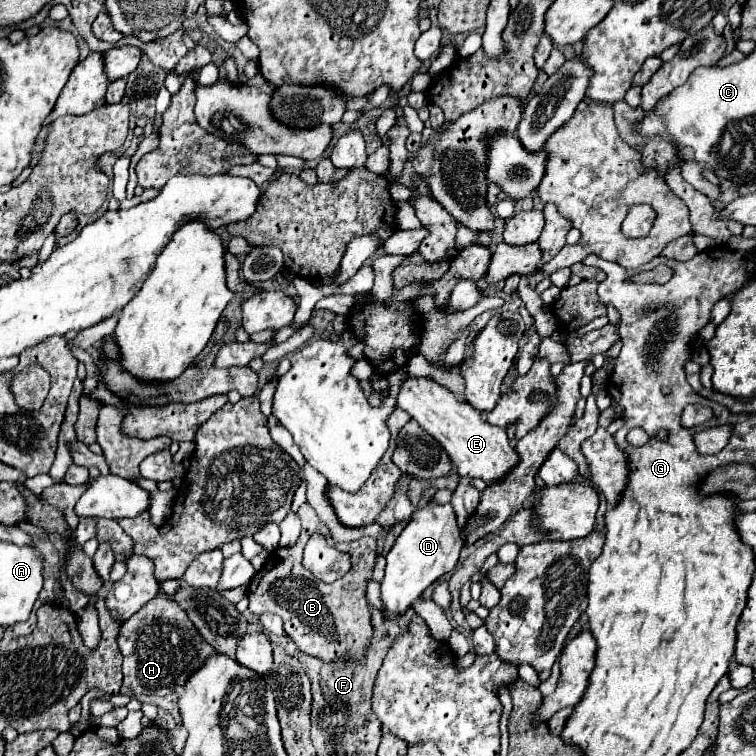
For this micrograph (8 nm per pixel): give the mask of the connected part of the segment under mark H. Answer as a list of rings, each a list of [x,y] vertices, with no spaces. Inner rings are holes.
[[[166,594],[154,598],[138,614],[134,614],[134,618],[122,624],[118,646],[124,656],[124,684],[120,694],[128,696],[166,696],[176,692],[186,684],[186,678],[190,678],[190,674],[194,674],[194,670],[198,670],[198,666],[216,652],[210,644],[202,642],[202,636],[194,630],[186,612],[178,608],[176,602],[170,602]]]

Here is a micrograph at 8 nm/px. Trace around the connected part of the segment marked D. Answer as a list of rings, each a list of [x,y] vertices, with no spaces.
[[[428,502],[426,506],[416,508],[406,528],[396,538],[392,550],[386,556],[388,564],[382,580],[382,600],[386,604],[384,612],[386,618],[390,618],[392,614],[404,614],[432,582],[436,582],[442,574],[454,570],[462,546],[464,540],[456,526],[456,514],[450,502],[448,504]]]

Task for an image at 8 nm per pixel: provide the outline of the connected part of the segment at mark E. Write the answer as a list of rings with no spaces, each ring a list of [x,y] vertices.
[[[408,378],[398,392],[396,404],[444,446],[462,478],[482,478],[486,484],[496,484],[518,464],[518,452],[502,428],[484,422],[478,410],[456,400],[448,388],[430,378]]]

